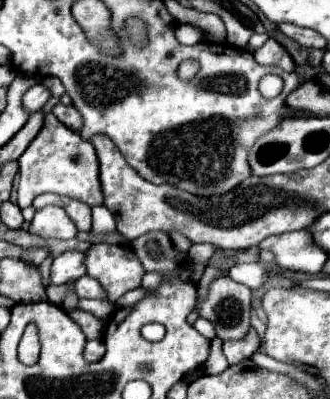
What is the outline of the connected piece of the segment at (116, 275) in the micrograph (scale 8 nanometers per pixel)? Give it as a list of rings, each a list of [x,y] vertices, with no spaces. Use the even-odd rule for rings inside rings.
[[[93,245],[85,253],[87,275],[97,279],[107,293],[107,301],[117,303],[127,291],[141,287],[145,269],[127,245]]]

